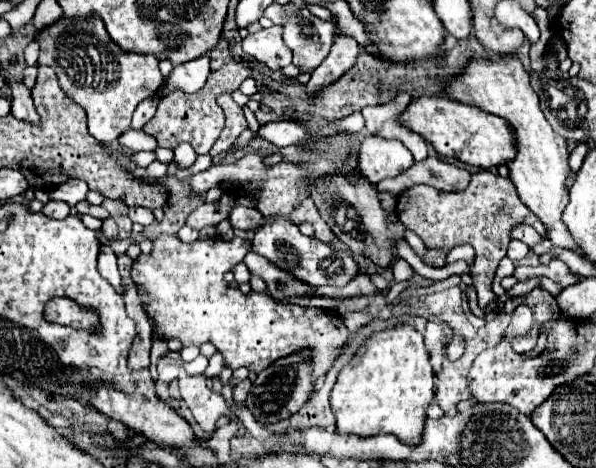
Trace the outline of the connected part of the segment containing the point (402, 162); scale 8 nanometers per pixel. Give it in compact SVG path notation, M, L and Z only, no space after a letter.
M378 135L364 137L360 149L356 151L358 157L358 173L372 185L386 177L398 177L406 169L412 167L414 157L404 147L402 141L384 139Z

